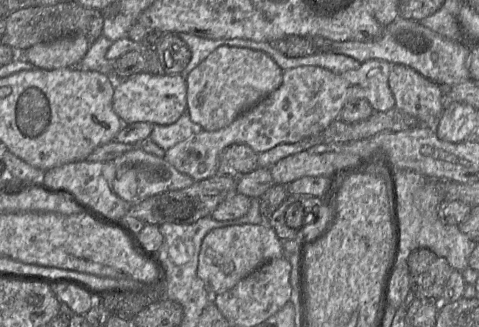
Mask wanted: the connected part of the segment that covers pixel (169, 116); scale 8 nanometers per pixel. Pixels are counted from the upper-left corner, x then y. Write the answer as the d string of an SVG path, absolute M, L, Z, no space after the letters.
M139 73L126 79L117 79L112 107L124 125L140 122L152 125L173 124L187 110L185 77L183 75Z

